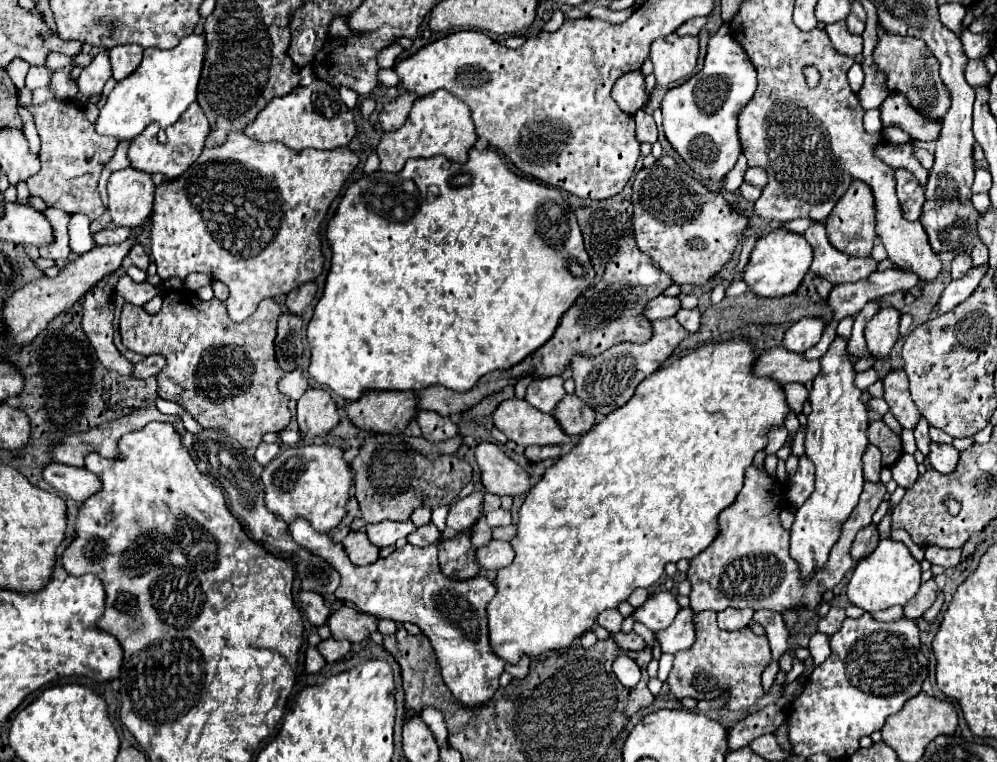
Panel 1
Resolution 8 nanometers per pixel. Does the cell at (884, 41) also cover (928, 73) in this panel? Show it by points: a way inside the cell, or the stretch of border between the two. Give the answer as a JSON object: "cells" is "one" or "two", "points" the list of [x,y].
{"cells":"one","points":[[913,51]]}

